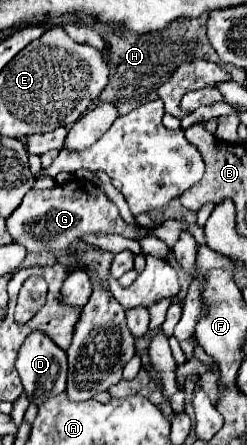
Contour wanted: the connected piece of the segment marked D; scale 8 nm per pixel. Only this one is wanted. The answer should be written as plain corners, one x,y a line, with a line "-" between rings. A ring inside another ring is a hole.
32,332
24,344
18,350
18,358
16,358
16,370
22,378
22,386
24,392
28,396
28,400
36,406
44,404
48,398
58,396
66,390
66,376
68,376
68,362
66,362
66,352
60,350
48,336
44,336
42,332

